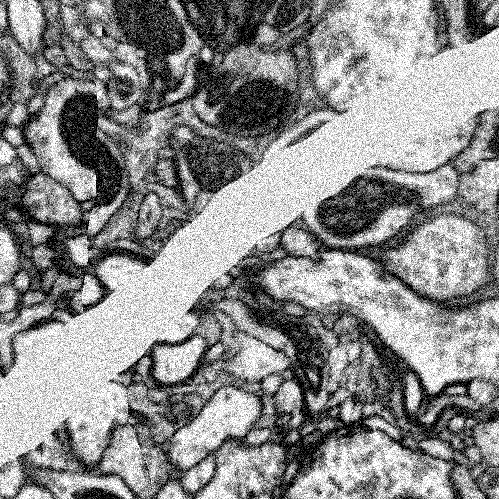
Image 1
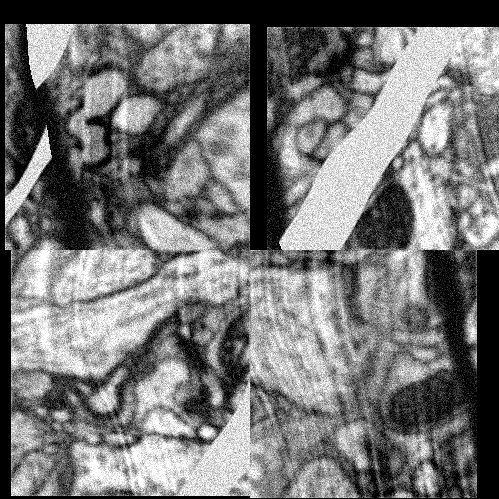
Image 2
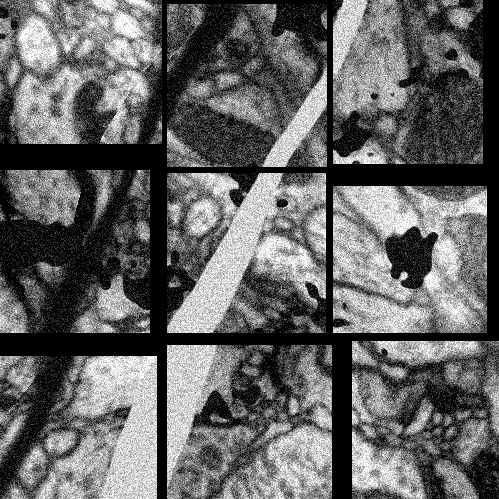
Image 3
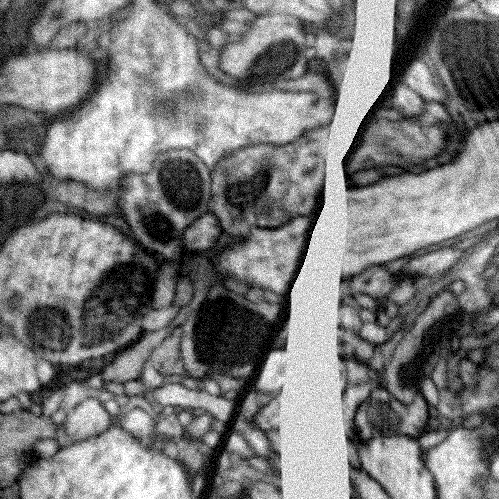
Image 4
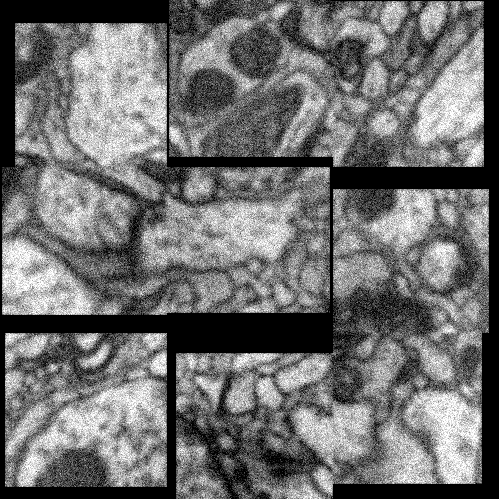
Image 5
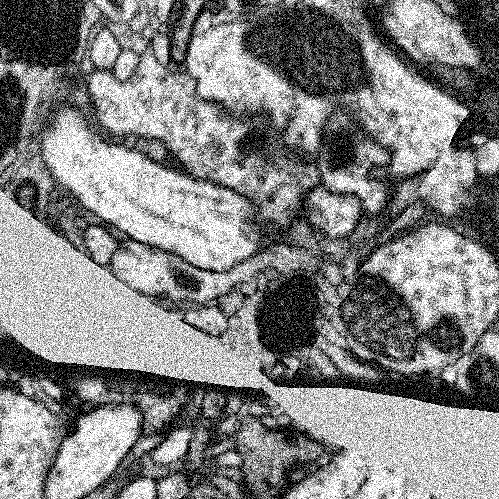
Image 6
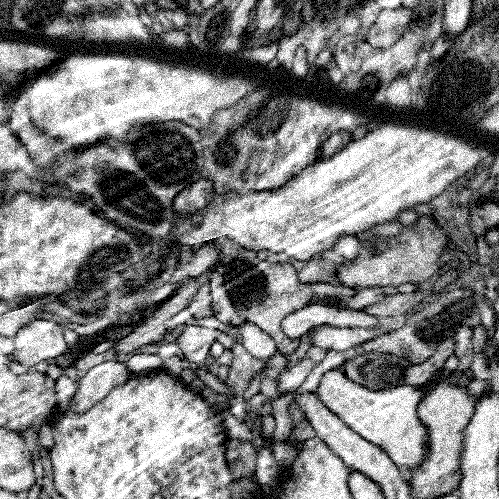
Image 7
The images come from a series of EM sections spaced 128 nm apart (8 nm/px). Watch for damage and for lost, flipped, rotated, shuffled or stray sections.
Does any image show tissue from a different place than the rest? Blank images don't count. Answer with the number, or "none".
none

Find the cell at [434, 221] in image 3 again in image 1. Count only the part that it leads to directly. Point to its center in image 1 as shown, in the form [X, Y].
[449, 255]

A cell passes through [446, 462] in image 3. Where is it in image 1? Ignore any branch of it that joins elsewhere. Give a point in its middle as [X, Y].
[497, 487]

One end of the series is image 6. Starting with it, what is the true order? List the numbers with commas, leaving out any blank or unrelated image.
6, 4, 7, 5, 1, 2, 3

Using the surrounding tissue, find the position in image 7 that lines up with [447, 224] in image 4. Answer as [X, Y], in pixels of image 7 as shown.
[430, 183]

